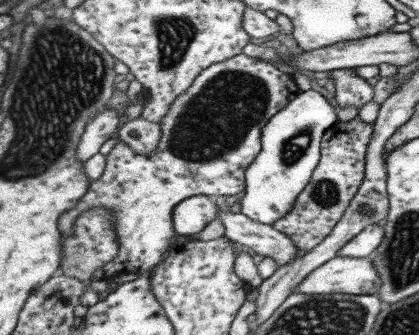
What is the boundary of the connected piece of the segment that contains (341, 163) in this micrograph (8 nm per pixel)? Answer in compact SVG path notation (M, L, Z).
M356 115L346 123L337 121L322 134L319 160L309 182L298 193L289 212L272 224L272 228L290 238L298 250L307 252L329 235L354 197L363 178L365 153L372 130L373 123L364 123Z

